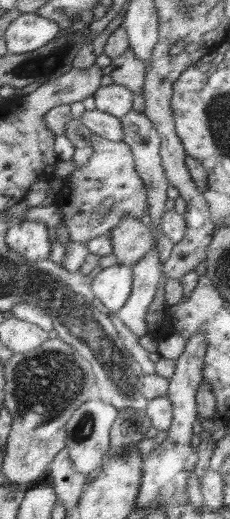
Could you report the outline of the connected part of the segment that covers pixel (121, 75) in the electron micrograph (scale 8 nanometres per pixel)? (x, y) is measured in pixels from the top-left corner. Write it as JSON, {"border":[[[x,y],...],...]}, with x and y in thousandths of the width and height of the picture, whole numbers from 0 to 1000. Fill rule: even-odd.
{"border":[[[574,91],[526,110],[487,114],[491,133],[478,148],[509,162],[543,164],[596,183],[630,183],[635,137],[643,133],[635,118],[591,110]]]}

